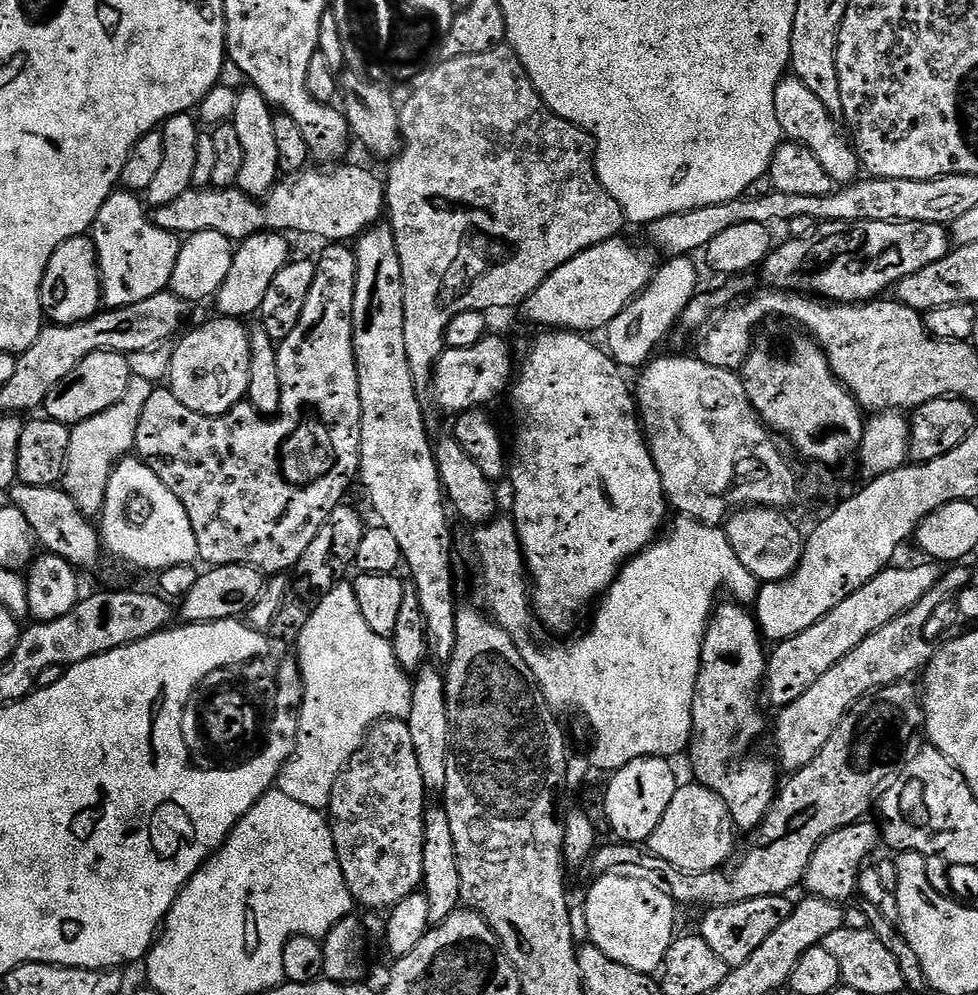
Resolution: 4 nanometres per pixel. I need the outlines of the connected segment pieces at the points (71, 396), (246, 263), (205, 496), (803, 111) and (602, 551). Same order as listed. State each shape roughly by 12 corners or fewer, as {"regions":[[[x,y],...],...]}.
{"regions":[[[95,352],[50,390],[47,419],[81,424],[122,402],[125,353]],[[278,232],[233,251],[216,312],[255,317],[290,259]],[[355,251],[316,260],[282,406],[153,387],[135,455],[213,568],[295,569],[360,475]],[[798,77],[774,90],[774,114],[791,143],[822,162],[833,185],[861,175],[837,117]],[[544,330],[510,388],[534,616],[568,632],[661,535],[633,389]]]}

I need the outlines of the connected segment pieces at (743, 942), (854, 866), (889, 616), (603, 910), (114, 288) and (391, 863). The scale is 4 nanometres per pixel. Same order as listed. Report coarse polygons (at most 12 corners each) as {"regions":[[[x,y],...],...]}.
{"regions":[[[788,896],[708,908],[698,934],[737,968],[790,918]],[[875,823],[834,830],[802,881],[808,896],[844,906],[857,895],[868,855]],[[885,568],[768,656],[767,703],[802,698],[940,580]],[[600,874],[584,900],[587,939],[656,974],[678,906],[640,874]],[[113,192],[90,235],[105,309],[171,285],[181,241]],[[378,721],[326,809],[359,907],[423,885],[422,770]]]}

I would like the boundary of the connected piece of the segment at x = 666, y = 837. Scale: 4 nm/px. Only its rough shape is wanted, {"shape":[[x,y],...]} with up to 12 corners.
{"shape":[[681,783],[646,848],[714,872],[736,844],[726,802]]}

